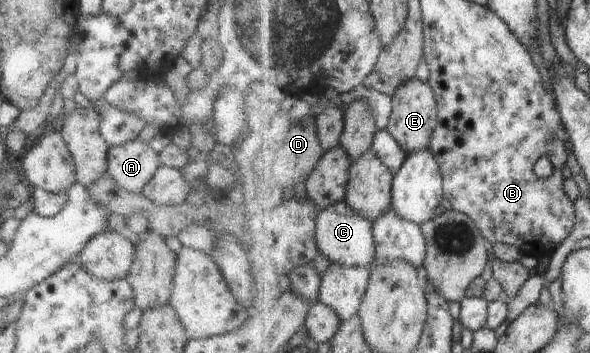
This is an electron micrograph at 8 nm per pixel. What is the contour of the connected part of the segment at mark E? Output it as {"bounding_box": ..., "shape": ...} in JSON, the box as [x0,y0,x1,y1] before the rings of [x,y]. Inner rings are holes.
{"bounding_box":[388,78,440,156],"shape":[[[417,78],[406,82],[393,97],[393,106],[393,118],[388,130],[398,140],[408,156],[431,149],[439,122],[440,107],[437,95],[429,82],[424,83]]]}

